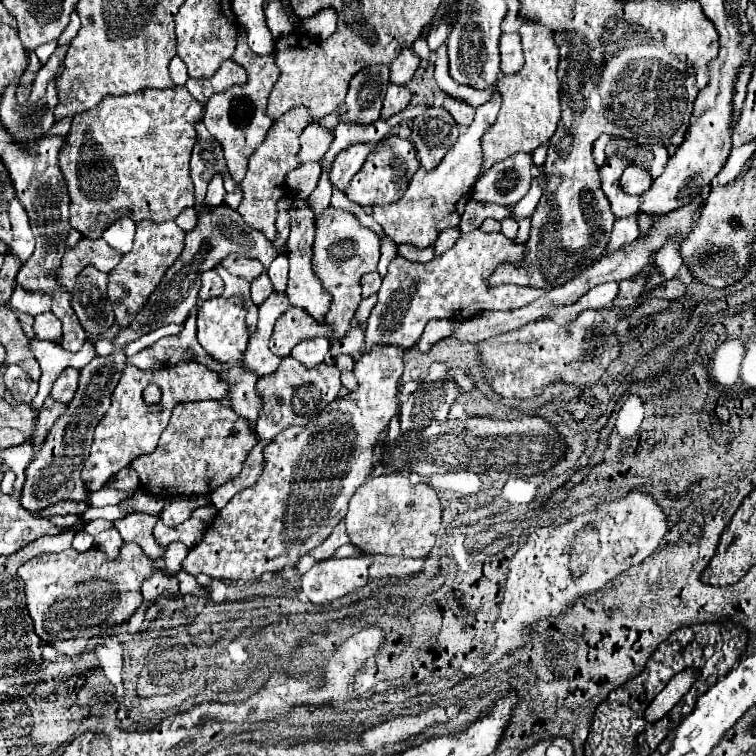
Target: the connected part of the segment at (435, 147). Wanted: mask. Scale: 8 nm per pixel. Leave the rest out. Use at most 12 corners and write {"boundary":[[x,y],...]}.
{"boundary":[[428,106],[410,136],[422,168],[440,164],[458,140],[446,108]]}

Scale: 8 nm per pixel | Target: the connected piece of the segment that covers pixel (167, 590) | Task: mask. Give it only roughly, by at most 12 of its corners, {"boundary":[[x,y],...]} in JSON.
{"boundary":[[152,566],[143,582],[143,598],[157,600],[178,594],[178,580]]}

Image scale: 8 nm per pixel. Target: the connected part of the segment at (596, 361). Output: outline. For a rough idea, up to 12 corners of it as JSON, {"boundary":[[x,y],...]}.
{"boundary":[[584,310],[480,342],[488,384],[534,398],[594,384],[628,312]]}

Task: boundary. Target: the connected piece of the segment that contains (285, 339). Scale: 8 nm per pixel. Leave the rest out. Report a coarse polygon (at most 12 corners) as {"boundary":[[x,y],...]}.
{"boundary":[[290,306],[278,320],[270,350],[290,354],[296,342],[328,336],[306,310]]}

